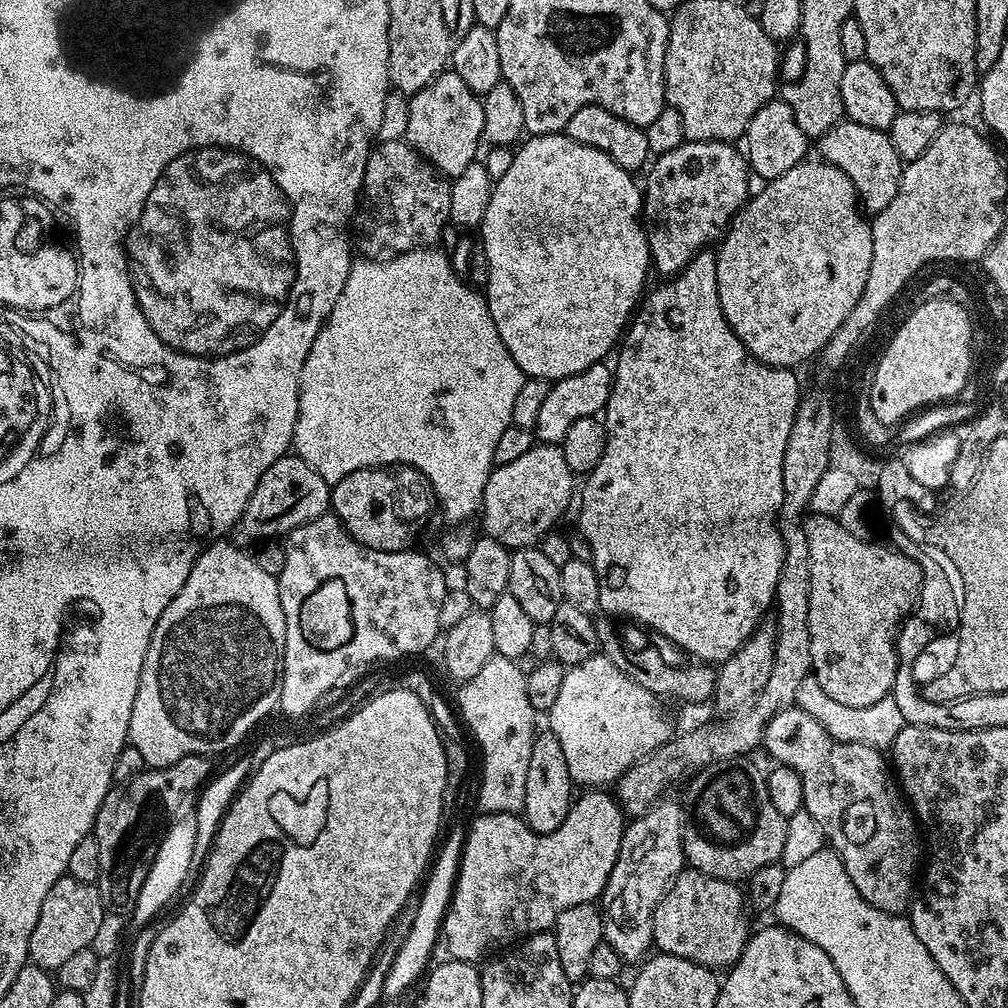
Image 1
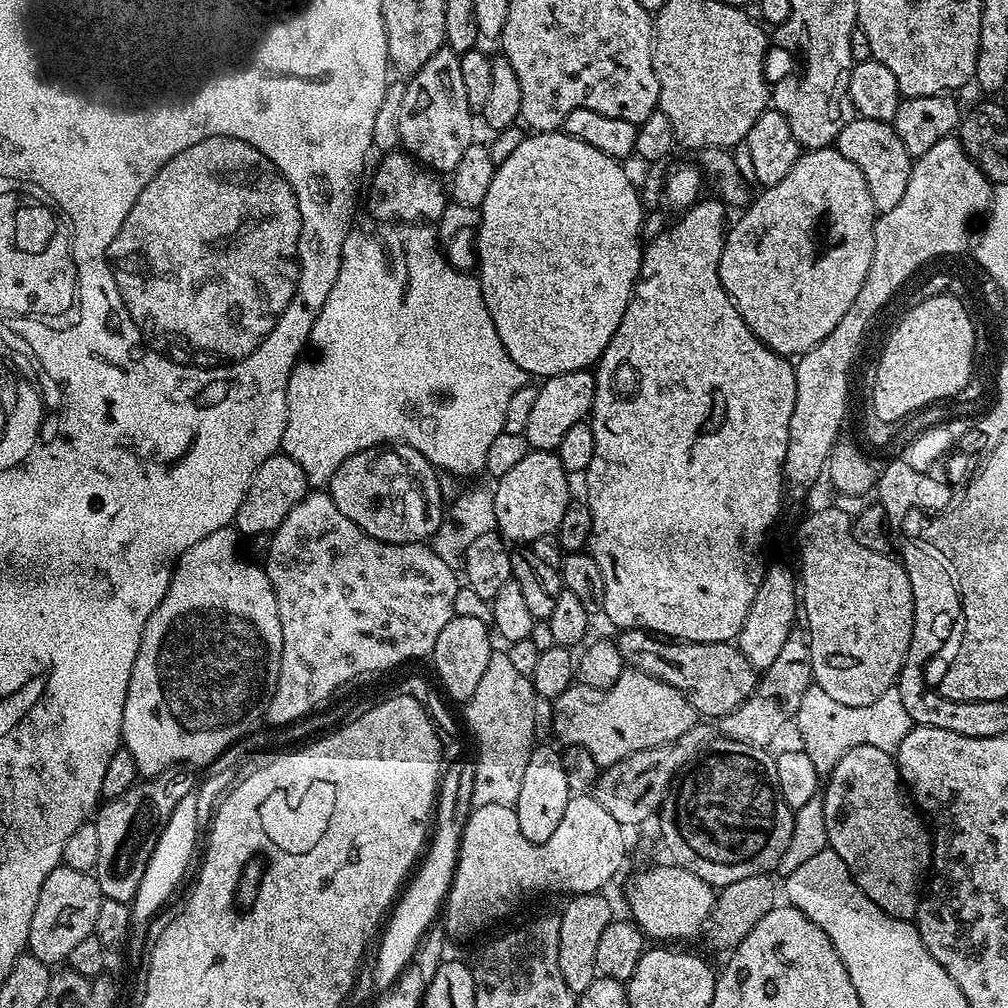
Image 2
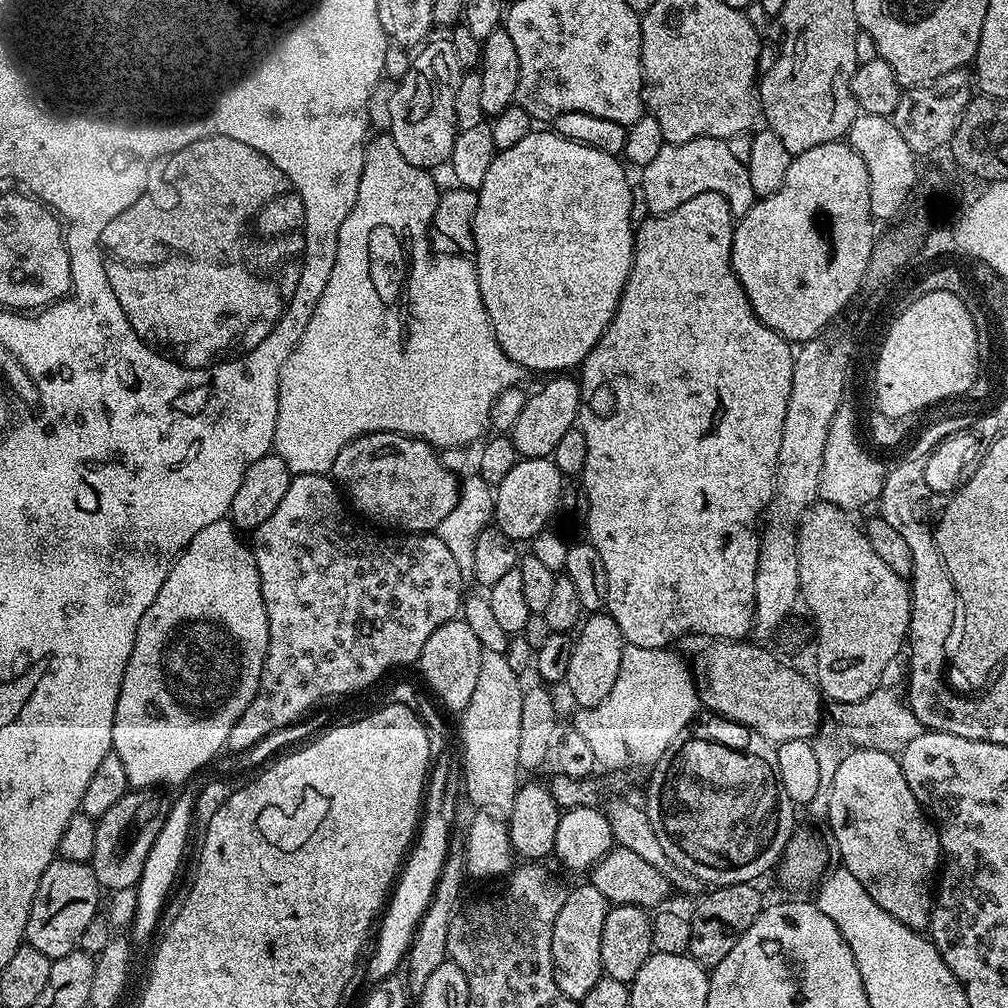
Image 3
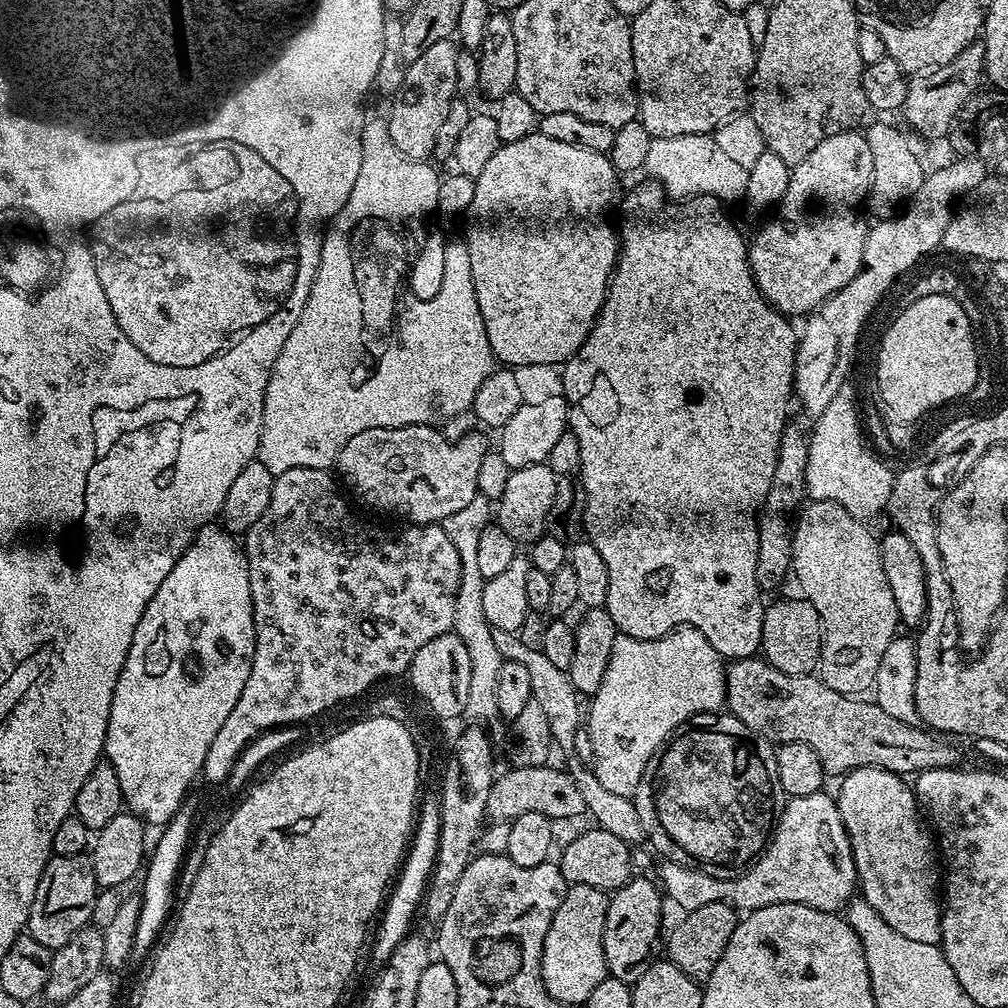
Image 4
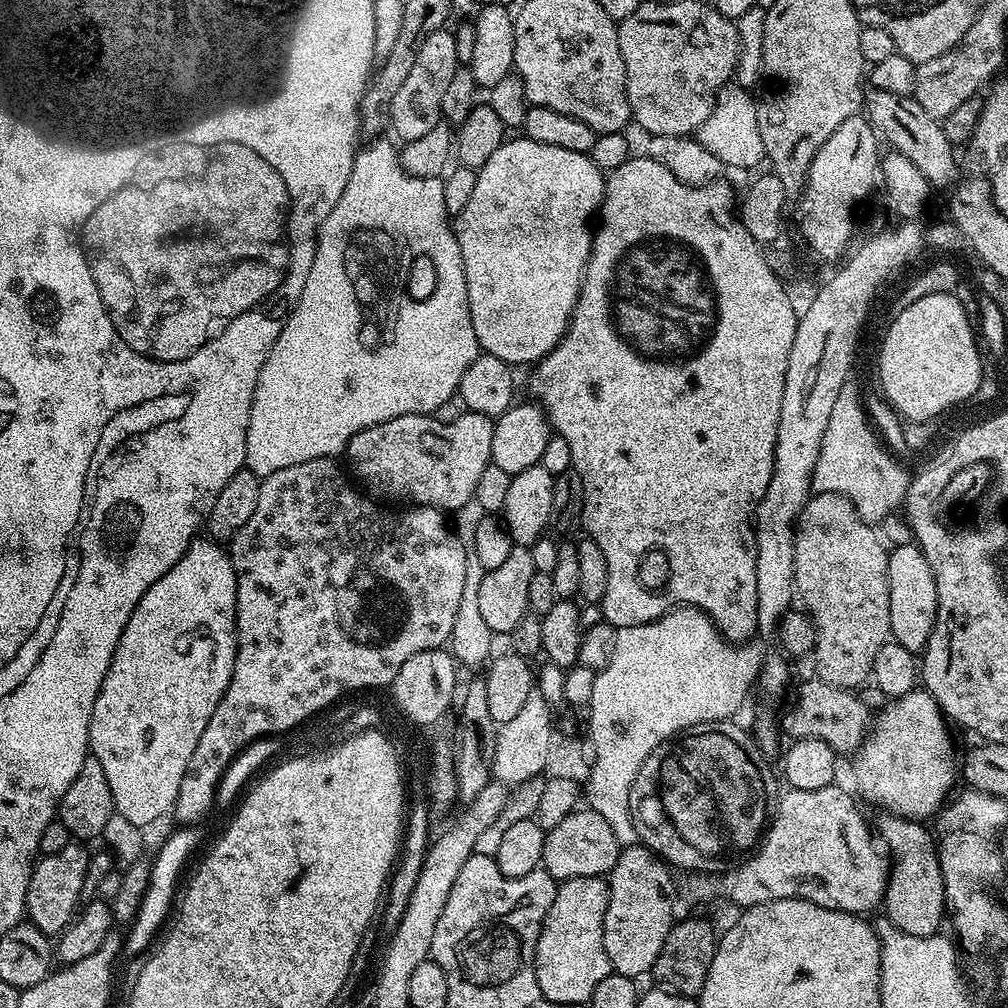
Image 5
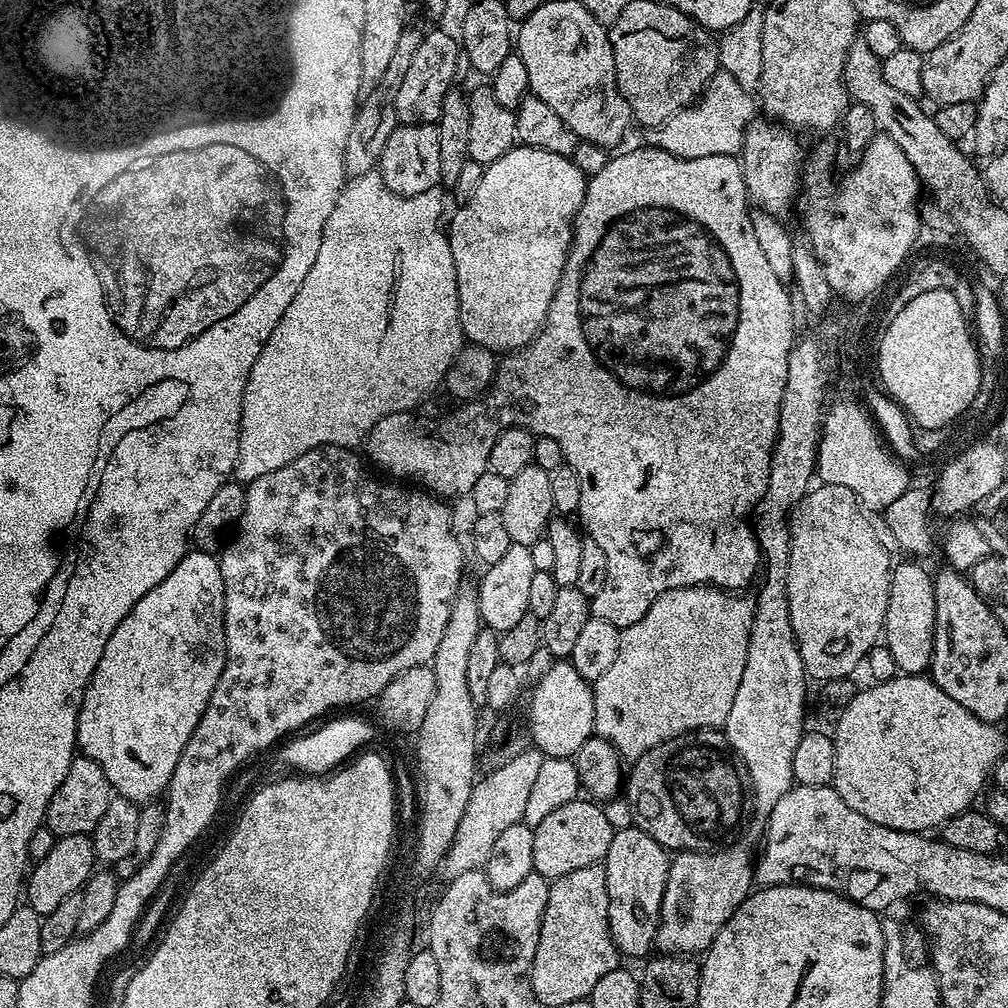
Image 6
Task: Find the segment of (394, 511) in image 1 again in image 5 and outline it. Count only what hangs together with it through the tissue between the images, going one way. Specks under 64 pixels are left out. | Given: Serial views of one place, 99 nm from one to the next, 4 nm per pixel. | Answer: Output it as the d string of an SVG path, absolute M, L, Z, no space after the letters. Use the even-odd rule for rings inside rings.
M461 411L461 416L453 418L449 424L436 420L435 415L419 416L406 414L398 418L390 418L390 422L382 422L378 426L370 426L354 438L350 438L346 449L346 457L356 471L355 479L369 493L377 497L385 496L385 501L404 500L416 506L439 508L445 514L455 513L466 502L473 500L476 478L482 474L492 459L490 454L490 438L492 437L493 417L483 416L477 412Z

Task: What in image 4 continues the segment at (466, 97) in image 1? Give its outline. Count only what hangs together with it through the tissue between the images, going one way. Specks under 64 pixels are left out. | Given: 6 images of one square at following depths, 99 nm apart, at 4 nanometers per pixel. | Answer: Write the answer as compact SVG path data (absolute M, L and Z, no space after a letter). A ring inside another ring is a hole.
M451 39L434 42L434 46L422 50L422 54L418 54L418 58L405 67L408 69L396 92L396 101L386 113L390 138L394 138L394 146L398 146L406 158L427 161L435 153L438 130L448 115L452 101L457 99L454 65L458 48L452 43Z

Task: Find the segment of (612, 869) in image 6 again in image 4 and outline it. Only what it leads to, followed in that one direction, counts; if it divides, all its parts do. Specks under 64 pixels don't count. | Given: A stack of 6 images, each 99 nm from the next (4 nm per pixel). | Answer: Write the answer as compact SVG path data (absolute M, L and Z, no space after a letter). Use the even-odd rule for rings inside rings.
M639 874L633 875L621 888L611 893L606 926L602 934L602 946L610 976L634 985L638 978L642 978L642 974L646 974L646 970L650 970L650 966L656 963L662 952L660 915L664 912L663 903L665 904L665 901L657 881L647 880Z

